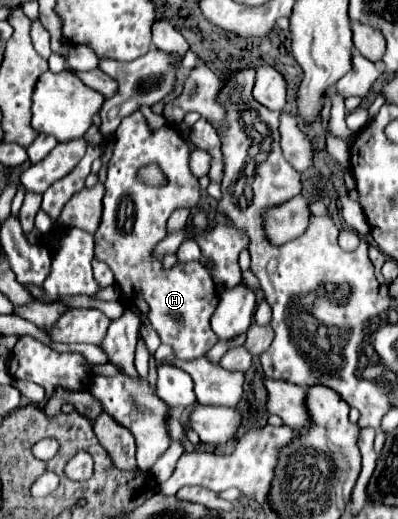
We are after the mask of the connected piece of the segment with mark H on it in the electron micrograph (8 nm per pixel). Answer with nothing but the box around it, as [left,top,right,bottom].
[95,111,219,359]

